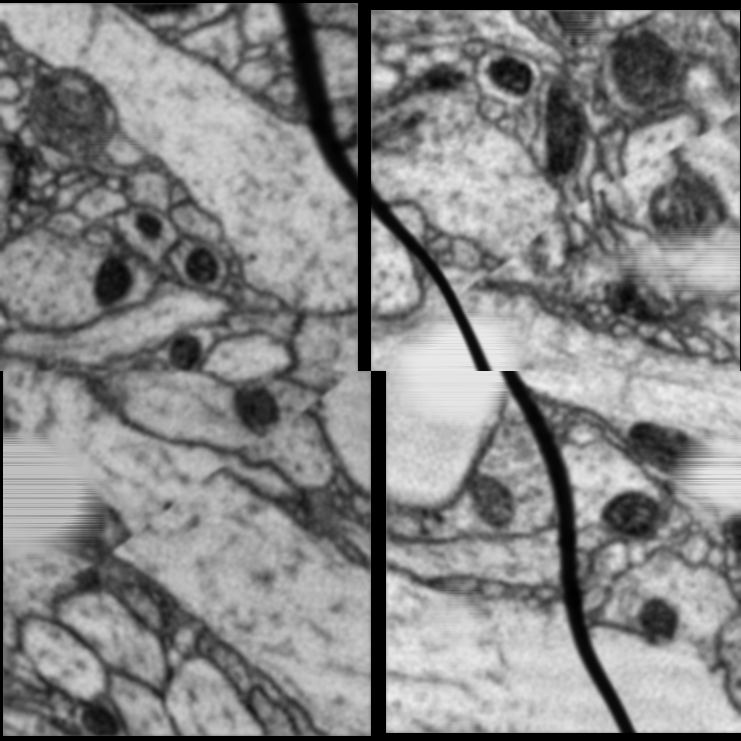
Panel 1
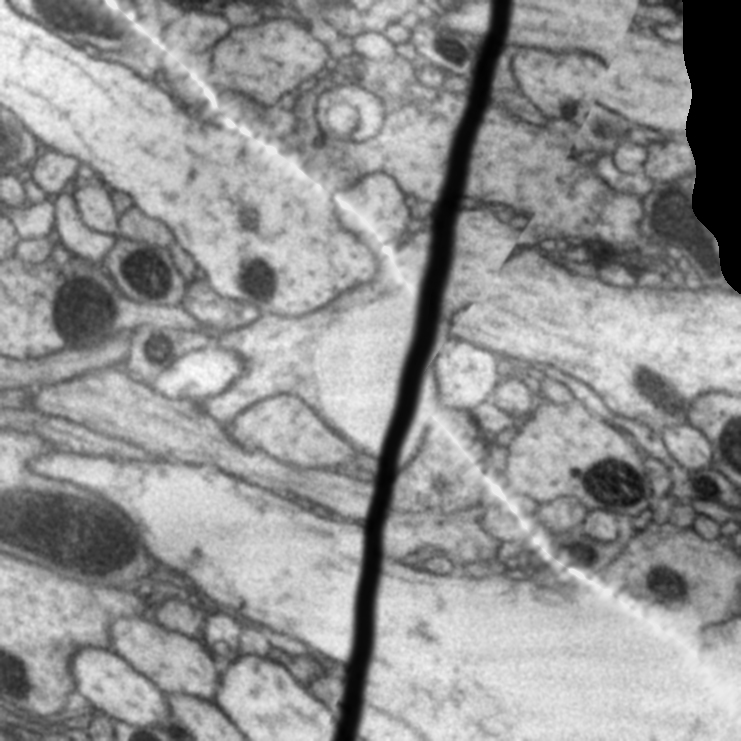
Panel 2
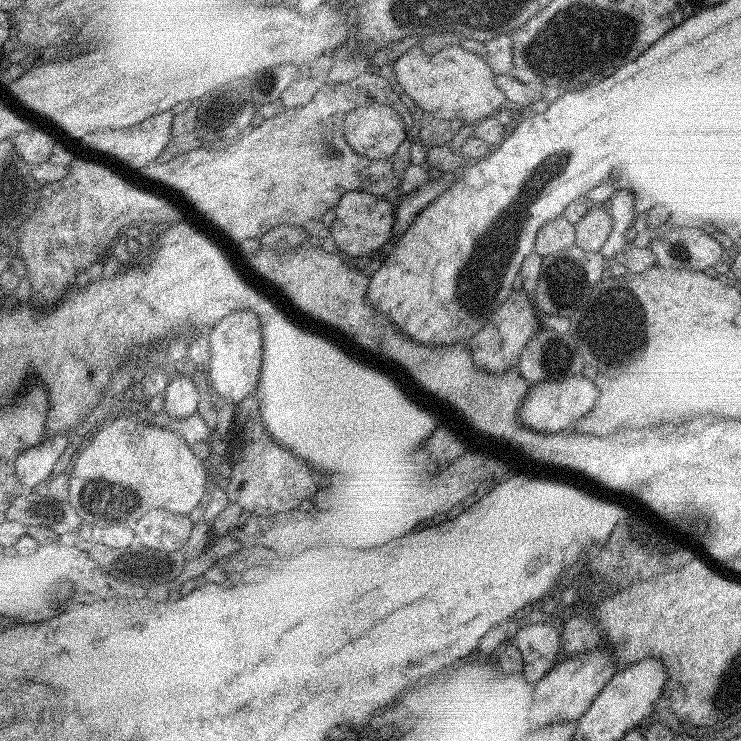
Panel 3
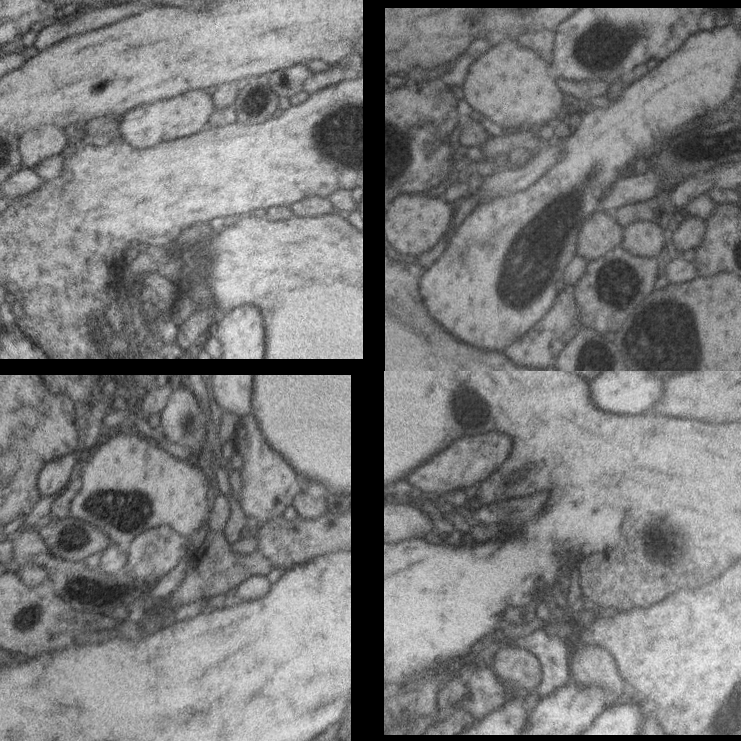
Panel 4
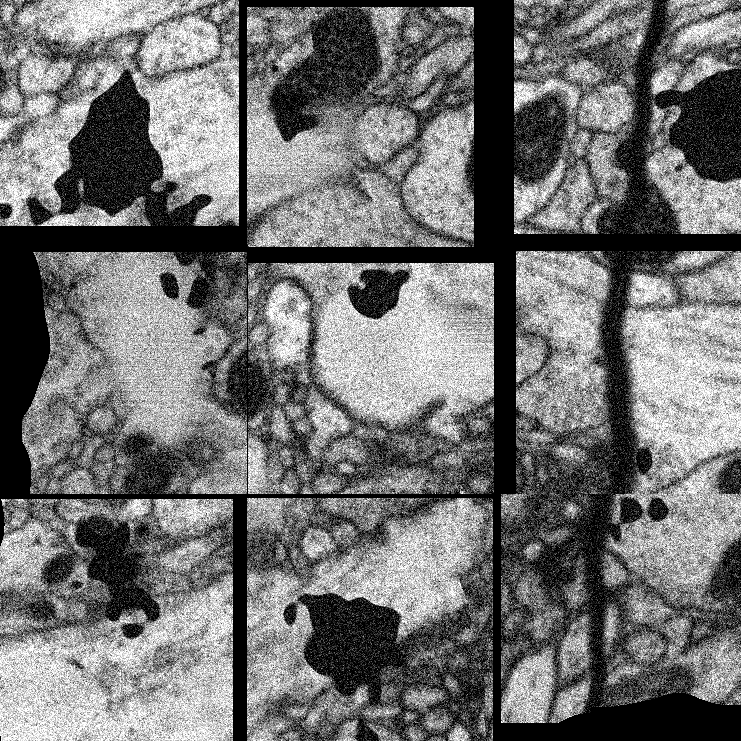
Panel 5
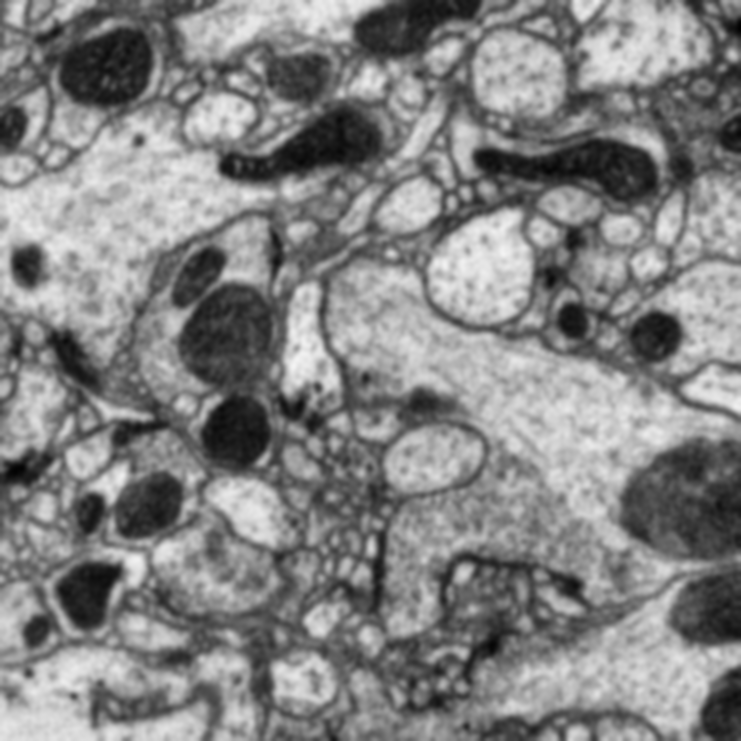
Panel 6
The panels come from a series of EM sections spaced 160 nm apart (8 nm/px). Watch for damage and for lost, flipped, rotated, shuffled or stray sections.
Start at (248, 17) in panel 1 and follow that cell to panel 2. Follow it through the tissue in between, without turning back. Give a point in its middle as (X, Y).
(196, 32)

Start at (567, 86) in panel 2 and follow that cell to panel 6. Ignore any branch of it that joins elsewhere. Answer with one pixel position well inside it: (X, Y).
(217, 117)

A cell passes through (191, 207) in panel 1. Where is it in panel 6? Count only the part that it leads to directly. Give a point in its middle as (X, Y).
(572, 206)

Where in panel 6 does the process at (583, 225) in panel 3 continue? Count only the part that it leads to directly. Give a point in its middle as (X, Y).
(622, 230)

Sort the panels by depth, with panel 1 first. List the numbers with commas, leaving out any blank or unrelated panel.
1, 2, 3, 4, 5, 6

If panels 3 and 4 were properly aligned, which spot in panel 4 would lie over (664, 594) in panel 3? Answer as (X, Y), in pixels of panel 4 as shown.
(681, 620)

